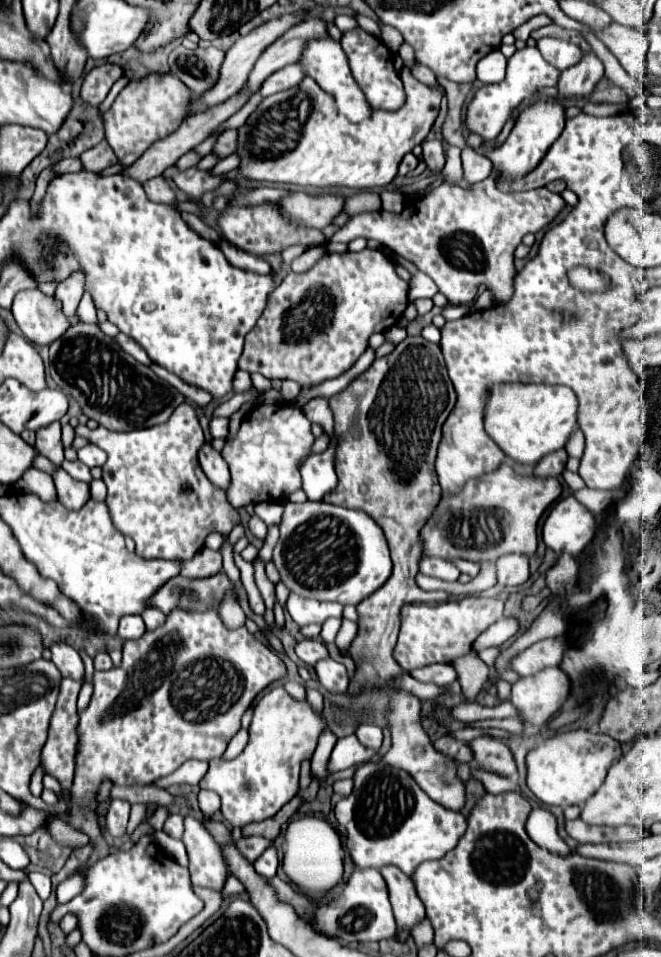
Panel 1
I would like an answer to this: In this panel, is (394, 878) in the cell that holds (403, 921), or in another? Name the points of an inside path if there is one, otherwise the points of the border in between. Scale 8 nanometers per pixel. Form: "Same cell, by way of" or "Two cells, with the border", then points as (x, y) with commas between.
Same cell, by way of (402, 900)

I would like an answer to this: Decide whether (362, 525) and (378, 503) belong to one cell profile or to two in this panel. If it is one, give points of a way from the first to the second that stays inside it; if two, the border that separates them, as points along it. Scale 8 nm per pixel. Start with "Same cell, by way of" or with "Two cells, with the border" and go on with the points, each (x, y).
Two cells, with the border (323, 500), (332, 505), (363, 511), (374, 519), (386, 536), (393, 563), (392, 571)

